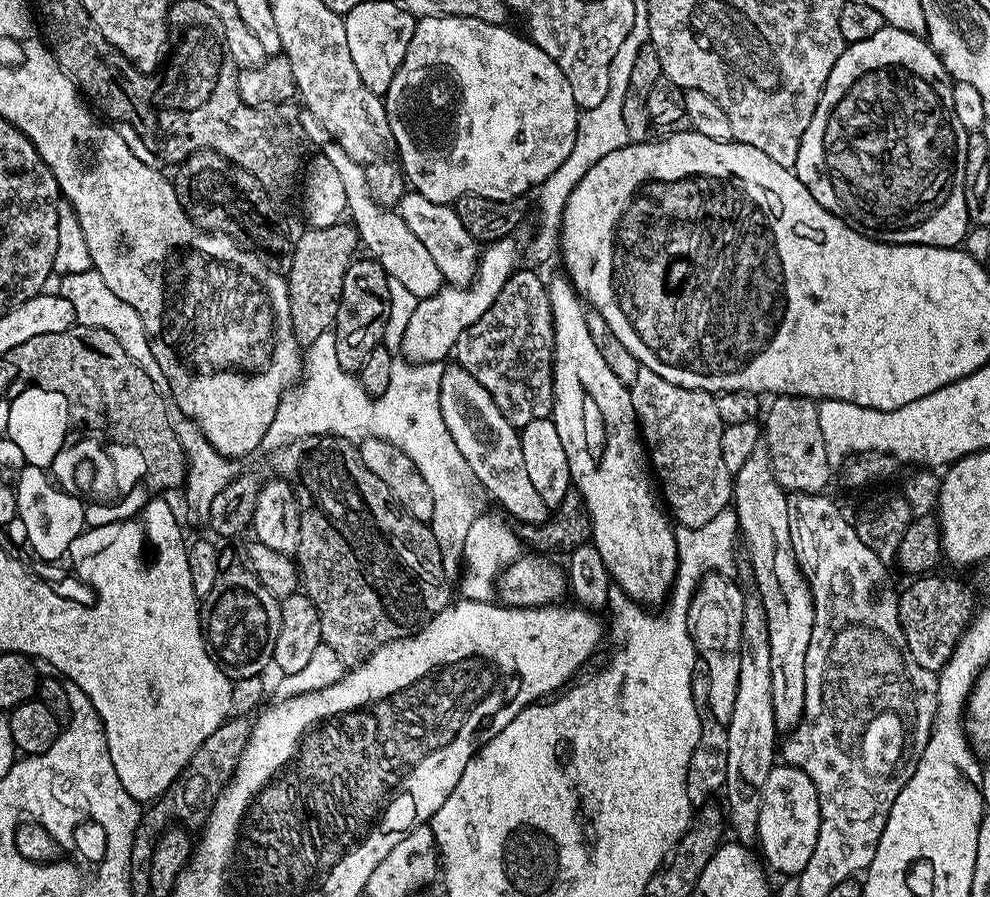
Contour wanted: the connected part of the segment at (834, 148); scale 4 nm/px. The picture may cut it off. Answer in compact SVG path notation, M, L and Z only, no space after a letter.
M885 26L882 30L878 30L878 34L874 34L874 38L866 38L866 42L847 45L838 62L834 62L834 70L830 70L830 78L826 78L826 86L818 98L814 118L810 118L810 126L806 126L806 134L802 134L802 146L798 146L798 158L794 169L796 177L800 179L802 186L806 186L806 190L810 190L818 206L842 218L846 226L858 230L858 234L868 236L872 240L880 240L884 244L961 247L964 243L964 235L970 227L966 210L966 146L969 133L965 132L962 122L958 122L954 114L953 83L952 77L944 69L939 54L934 51L924 36L915 36L906 30Z

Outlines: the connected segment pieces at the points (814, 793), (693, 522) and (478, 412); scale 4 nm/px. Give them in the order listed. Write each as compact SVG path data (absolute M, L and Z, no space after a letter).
M777 763L772 767L765 788L762 790L761 813L758 817L758 845L762 853L762 860L773 873L781 872L784 876L795 877L810 862L810 854L814 854L814 846L818 842L820 829L820 803L818 790L814 782L810 782L810 774L796 768L793 764Z
M640 368L636 381L629 385L629 392L649 463L659 485L660 482L662 484L669 513L684 528L698 529L699 526L706 525L733 501L734 473L727 469L726 461L722 457L722 434L726 426L721 422L716 396L711 392L674 386L649 368Z
M455 362L449 363L442 374L440 405L446 430L450 430L450 438L454 438L462 457L466 458L470 469L477 476L481 489L488 491L509 512L507 515L513 521L521 520L524 526L545 524L550 510L526 475L519 431L505 418L502 410L498 410L484 387Z

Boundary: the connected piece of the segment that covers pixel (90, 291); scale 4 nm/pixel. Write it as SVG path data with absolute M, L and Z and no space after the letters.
M95 270L82 274L70 274L63 277L59 283L59 295L65 296L70 302L70 306L74 306L77 325L85 328L101 328L114 334L114 338L118 338L122 350L126 350L128 357L135 364L140 365L141 370L157 386L164 384L162 370L158 370L158 362L154 362L154 354L150 354L150 342L146 338L142 318L138 318L138 310L134 310L134 306L130 306L130 302L122 302L122 298L118 298L118 294L114 294L114 290L110 290L110 286L106 286L106 282L102 282L102 274L98 274Z

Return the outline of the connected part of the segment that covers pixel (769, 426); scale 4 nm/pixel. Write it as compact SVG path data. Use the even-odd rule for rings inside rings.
M776 396L773 401L762 420L762 438L772 458L774 478L789 494L823 493L830 465L818 423L819 403L805 396Z

